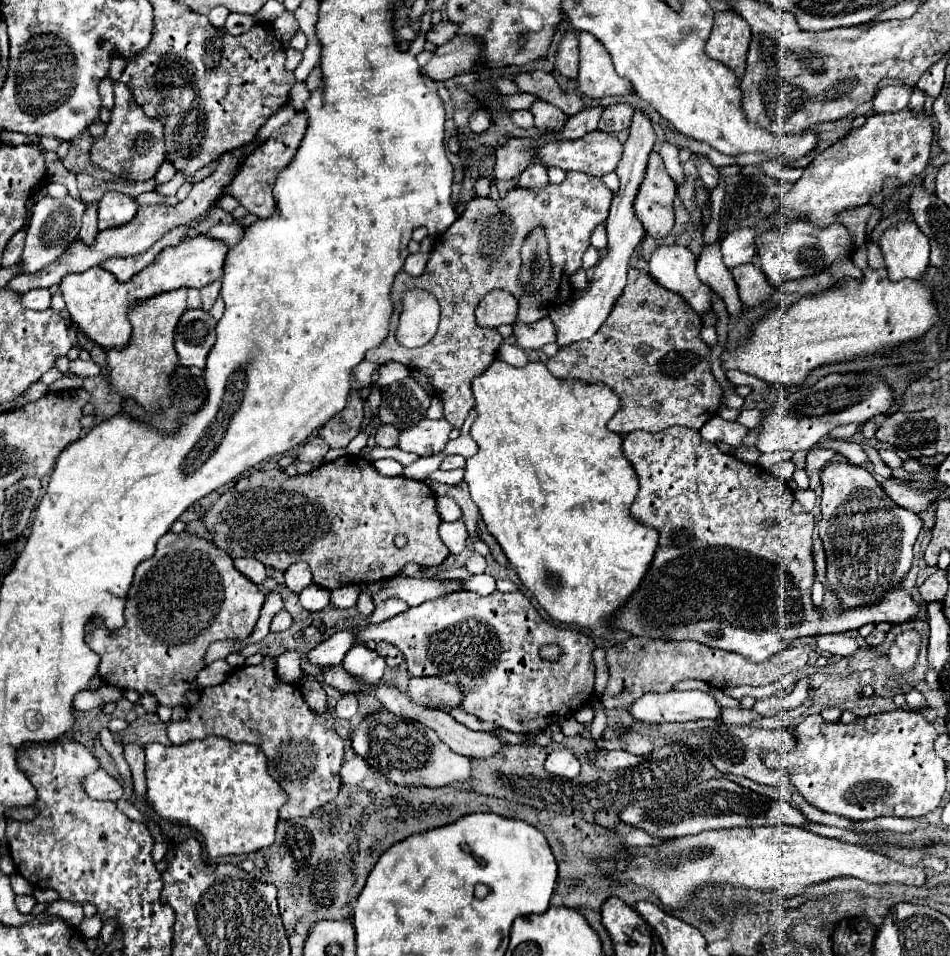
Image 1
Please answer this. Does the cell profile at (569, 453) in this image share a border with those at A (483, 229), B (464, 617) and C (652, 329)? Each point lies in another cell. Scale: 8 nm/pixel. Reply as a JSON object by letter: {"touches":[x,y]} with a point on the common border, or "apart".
{"A":{"touches":[471,382]},"B":{"touches":[564,624]},"C":{"touches":[593,382]}}

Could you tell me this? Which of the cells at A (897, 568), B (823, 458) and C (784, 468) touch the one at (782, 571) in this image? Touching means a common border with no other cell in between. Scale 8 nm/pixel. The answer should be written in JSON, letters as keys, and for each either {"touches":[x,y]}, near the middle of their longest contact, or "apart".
{"A":{"touches":[873,604]},"B":"apart","C":{"touches":[777,477]}}

